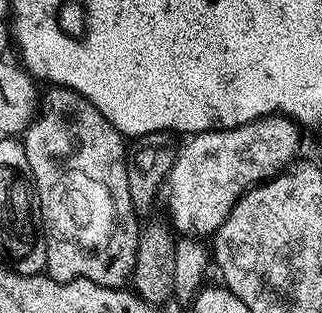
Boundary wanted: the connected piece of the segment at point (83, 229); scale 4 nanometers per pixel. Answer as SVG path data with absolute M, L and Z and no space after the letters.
M48 87L43 90L42 96L38 101L38 112L28 124L28 128L22 134L22 144L26 151L26 159L30 163L32 172L32 182L36 184L36 199L40 211L40 219L48 217L48 228L42 231L42 248L46 251L47 276L53 277L55 281L77 281L86 279L99 285L105 285L111 289L123 286L129 280L134 271L135 255L138 251L139 241L142 234L136 208L130 203L130 191L126 183L126 141L122 134L104 118L98 110L91 105L80 93L75 93L72 89L61 89L59 87Z

